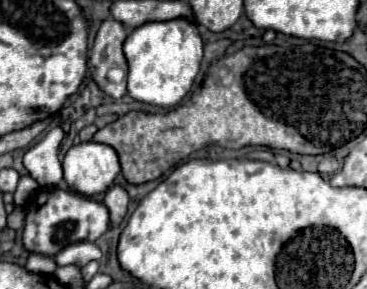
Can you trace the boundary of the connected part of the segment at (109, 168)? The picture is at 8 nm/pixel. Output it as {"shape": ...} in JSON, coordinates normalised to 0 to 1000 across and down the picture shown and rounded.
{"shape":[[[223,491],[196,505],[169,554],[169,581],[191,657],[229,678],[283,671],[327,602],[316,519],[267,491]]]}

